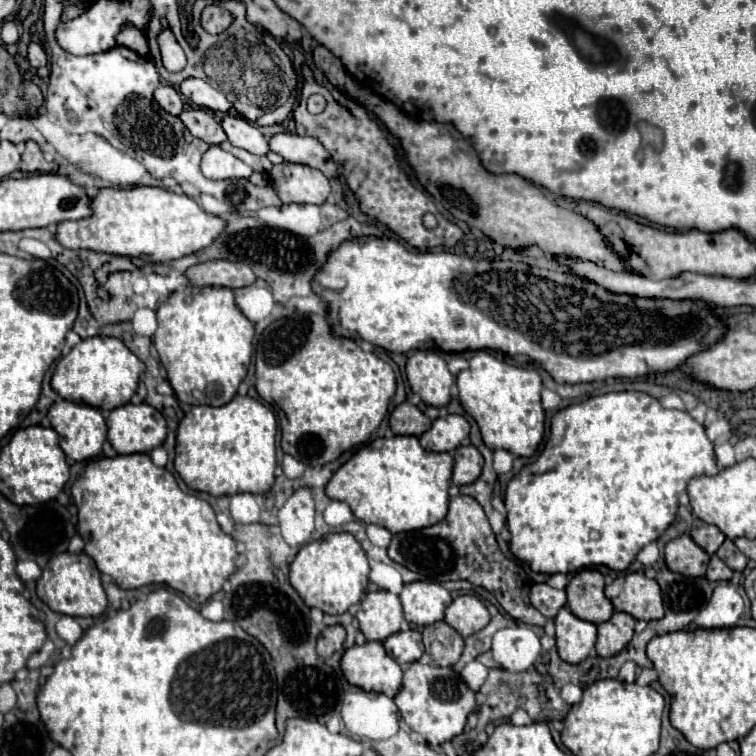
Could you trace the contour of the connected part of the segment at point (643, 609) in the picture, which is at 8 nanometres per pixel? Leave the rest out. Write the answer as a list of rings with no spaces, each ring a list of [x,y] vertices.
[[[643,572],[623,574],[605,590],[615,610],[627,612],[637,620],[659,620],[663,618],[663,602],[659,584],[647,578]]]

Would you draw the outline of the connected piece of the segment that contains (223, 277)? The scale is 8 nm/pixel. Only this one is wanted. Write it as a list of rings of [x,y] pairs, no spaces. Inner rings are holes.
[[[229,260],[197,262],[195,266],[187,268],[185,276],[195,286],[225,286],[231,290],[251,286],[255,282],[255,274],[247,264]]]

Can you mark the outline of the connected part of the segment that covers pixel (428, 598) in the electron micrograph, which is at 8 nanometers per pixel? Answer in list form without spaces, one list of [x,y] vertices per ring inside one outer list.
[[[411,582],[399,594],[405,620],[409,624],[427,626],[443,620],[445,608],[451,604],[451,594],[435,582]]]

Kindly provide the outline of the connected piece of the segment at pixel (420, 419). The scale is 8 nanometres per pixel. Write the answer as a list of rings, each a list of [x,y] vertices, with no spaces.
[[[403,402],[399,404],[391,416],[389,416],[389,426],[395,434],[409,434],[409,436],[421,436],[421,432],[429,430],[431,420],[413,404]]]

